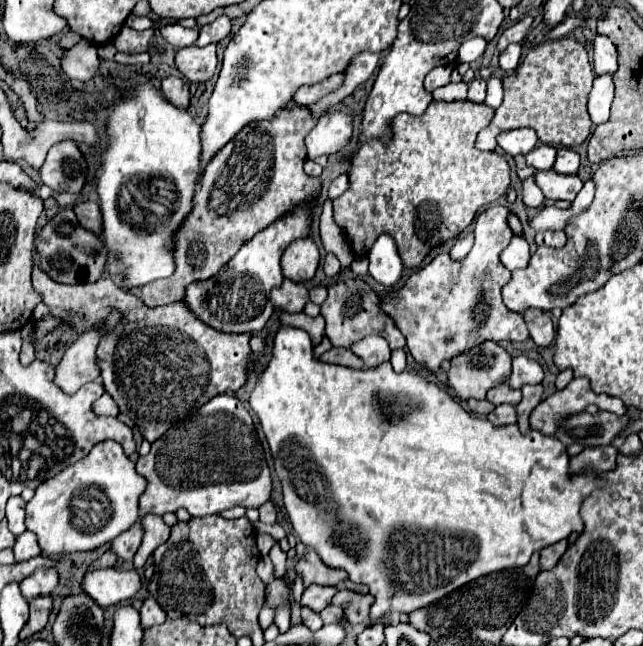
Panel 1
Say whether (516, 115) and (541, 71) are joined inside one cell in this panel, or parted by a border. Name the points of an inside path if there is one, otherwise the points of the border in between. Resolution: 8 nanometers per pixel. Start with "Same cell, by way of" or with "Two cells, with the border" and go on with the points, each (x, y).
Same cell, by way of (517, 98)

